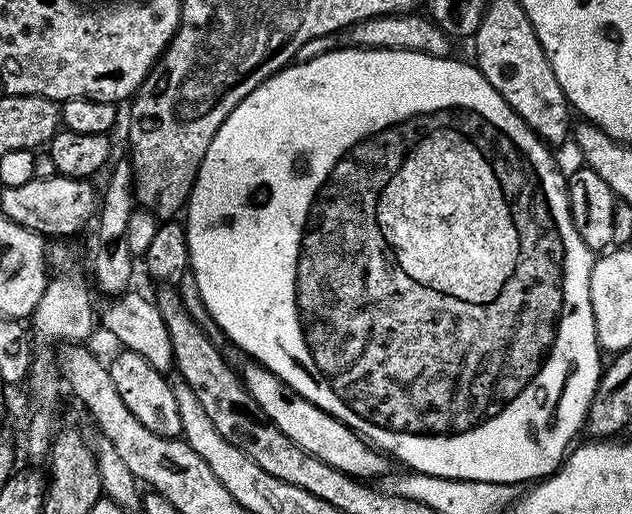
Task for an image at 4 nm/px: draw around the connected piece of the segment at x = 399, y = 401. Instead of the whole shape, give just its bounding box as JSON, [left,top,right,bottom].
[186,45,602,485]

